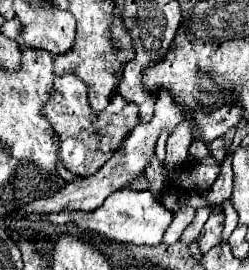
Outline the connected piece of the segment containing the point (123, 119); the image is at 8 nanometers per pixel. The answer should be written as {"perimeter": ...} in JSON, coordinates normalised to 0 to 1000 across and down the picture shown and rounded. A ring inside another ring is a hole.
{"perimeter":[[[289,274],[225,281],[217,326],[209,326],[209,363],[177,400],[185,437],[209,452],[217,481],[241,504],[241,600],[273,630],[289,630],[321,652],[353,652],[353,644],[386,637],[458,570],[458,556],[530,489],[530,474],[554,459],[554,400],[538,385],[506,378],[482,348],[466,348],[458,370],[434,385],[434,400],[394,422],[361,407],[345,348],[353,348],[345,311],[329,296],[313,296],[305,281],[289,281]]]}

